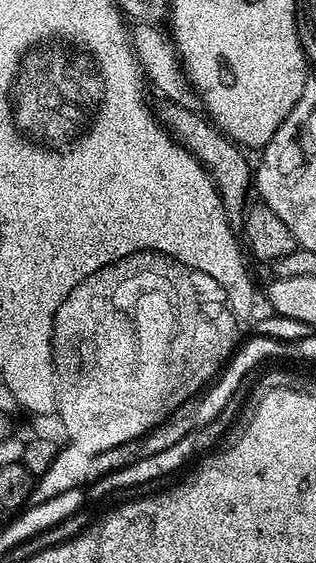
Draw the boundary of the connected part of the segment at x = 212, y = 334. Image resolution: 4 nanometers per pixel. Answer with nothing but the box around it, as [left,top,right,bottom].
[29,252,239,504]

